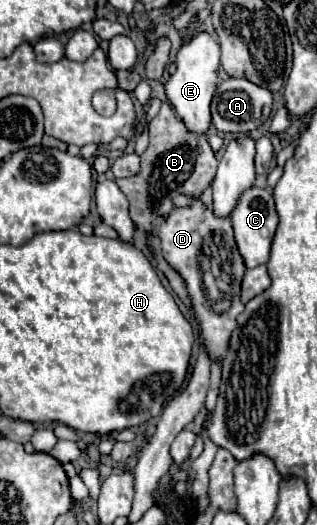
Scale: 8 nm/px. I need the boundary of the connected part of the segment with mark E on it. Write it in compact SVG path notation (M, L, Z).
M206 32L192 36L190 44L184 44L178 50L176 64L178 64L178 70L164 84L166 98L168 98L170 106L176 110L176 114L180 116L180 120L186 124L188 132L206 136L206 132L210 130L210 124L212 124L210 102L216 92L216 76L218 76L218 68L220 68L220 48L218 48L216 38L212 38Z

